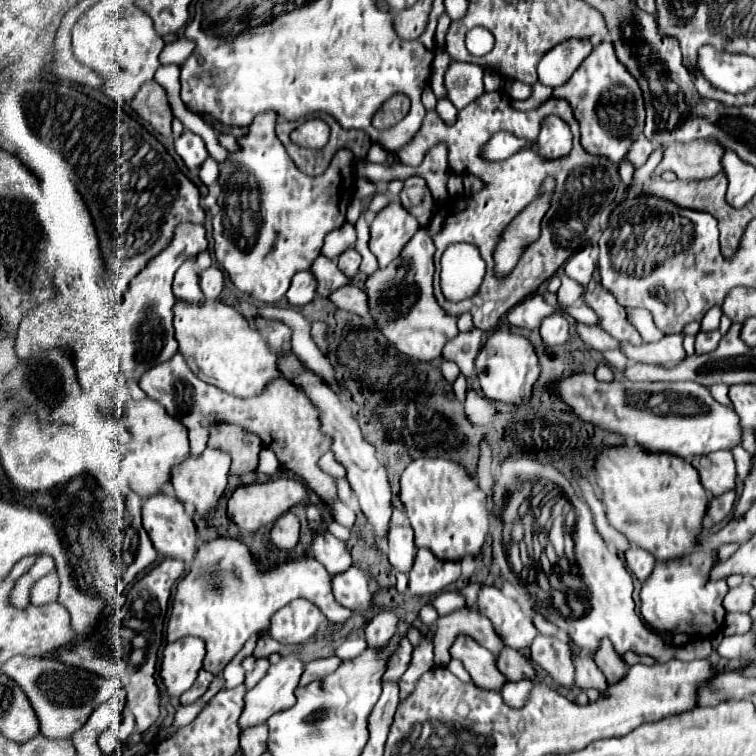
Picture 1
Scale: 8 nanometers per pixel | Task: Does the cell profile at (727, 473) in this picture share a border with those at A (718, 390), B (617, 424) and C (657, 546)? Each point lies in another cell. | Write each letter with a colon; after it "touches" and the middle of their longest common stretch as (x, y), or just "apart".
A: apart
B: touches (709, 453)
C: touches (699, 477)

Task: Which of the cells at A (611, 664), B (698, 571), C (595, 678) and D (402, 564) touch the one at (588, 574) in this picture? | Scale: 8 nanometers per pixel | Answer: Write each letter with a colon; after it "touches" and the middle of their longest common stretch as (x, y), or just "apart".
A: touches (611, 644)
B: touches (648, 624)
C: touches (586, 652)
D: apart

